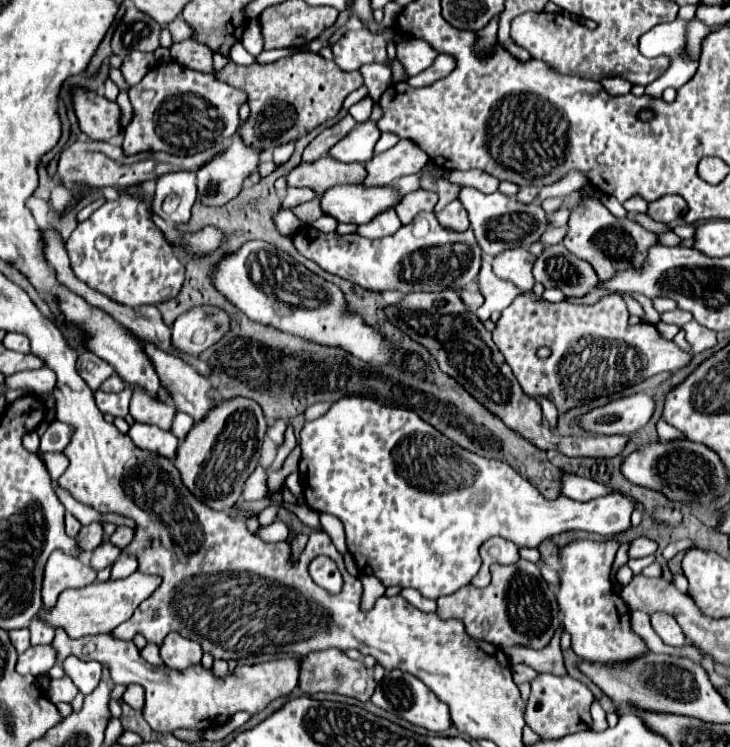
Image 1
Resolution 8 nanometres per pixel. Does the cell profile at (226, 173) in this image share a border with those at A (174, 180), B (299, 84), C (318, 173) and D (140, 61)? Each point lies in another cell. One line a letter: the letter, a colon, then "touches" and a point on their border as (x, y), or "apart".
A: touches (196, 185)
B: touches (252, 146)
C: apart
D: apart

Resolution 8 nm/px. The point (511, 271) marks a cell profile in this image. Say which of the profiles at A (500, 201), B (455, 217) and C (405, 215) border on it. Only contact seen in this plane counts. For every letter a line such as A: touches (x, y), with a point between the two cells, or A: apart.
A: touches (511, 248)
B: apart
C: apart

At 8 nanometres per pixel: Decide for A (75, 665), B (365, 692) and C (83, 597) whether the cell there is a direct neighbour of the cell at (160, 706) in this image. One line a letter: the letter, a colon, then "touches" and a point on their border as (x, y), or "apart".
A: touches (83, 660)
B: touches (298, 671)
C: touches (83, 636)

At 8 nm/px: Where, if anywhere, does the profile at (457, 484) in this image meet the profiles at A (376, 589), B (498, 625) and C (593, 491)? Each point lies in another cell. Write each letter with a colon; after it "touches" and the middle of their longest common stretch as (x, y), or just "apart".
A: touches (375, 576)
B: touches (453, 592)
C: touches (587, 500)

